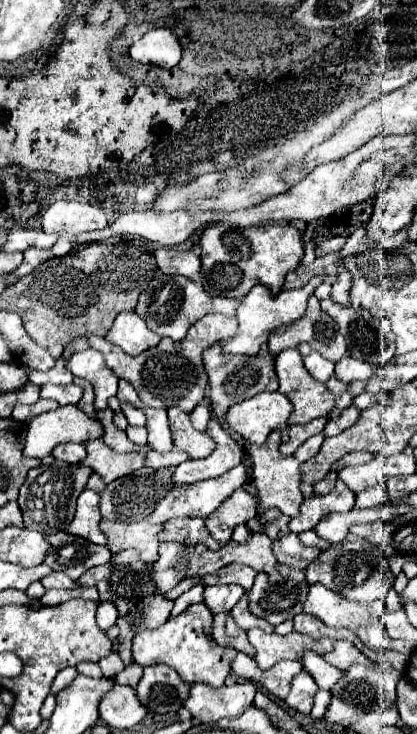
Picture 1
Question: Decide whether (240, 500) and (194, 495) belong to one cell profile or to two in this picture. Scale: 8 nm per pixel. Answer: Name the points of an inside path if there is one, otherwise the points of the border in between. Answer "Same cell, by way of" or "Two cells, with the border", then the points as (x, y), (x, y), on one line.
Two cells, with the border (205, 519), (213, 514), (215, 510), (218, 510), (219, 506), (228, 497), (231, 497), (235, 490), (243, 487)

